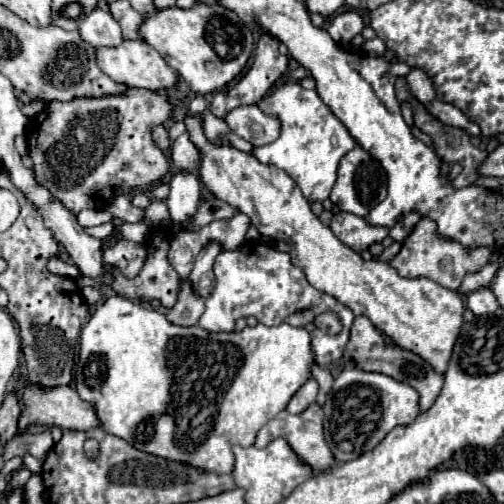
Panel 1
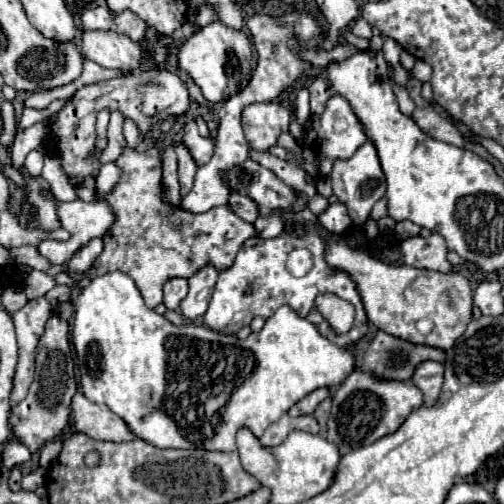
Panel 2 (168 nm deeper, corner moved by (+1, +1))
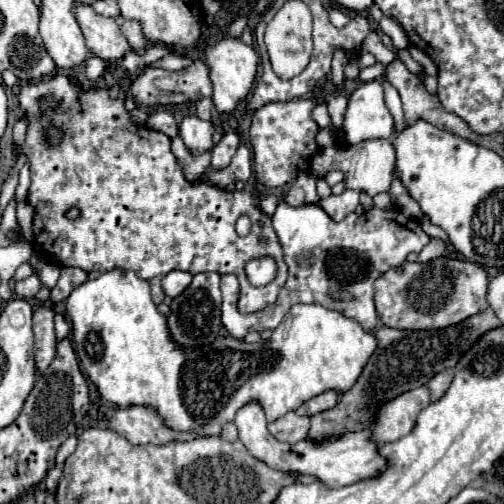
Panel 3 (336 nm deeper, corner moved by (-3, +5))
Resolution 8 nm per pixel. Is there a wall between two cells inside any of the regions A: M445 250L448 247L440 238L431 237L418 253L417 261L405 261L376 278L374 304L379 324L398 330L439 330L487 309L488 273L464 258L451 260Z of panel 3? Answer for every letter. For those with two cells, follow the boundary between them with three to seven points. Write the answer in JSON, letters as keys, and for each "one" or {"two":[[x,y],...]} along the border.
{"A":{"two":[[446,255],[426,262],[417,261]]}}

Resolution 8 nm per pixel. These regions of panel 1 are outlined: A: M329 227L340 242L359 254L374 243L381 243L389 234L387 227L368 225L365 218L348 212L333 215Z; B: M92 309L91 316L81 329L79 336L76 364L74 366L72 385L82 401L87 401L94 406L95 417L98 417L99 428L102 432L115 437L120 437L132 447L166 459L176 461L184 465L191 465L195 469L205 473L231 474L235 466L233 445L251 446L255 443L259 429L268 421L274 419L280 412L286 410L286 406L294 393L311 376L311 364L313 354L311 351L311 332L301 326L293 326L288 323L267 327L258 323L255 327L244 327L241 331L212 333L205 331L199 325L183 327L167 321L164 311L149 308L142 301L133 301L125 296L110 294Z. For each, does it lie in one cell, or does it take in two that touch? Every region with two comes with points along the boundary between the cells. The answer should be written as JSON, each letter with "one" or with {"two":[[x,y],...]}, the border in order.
{"A":"one","B":"one"}

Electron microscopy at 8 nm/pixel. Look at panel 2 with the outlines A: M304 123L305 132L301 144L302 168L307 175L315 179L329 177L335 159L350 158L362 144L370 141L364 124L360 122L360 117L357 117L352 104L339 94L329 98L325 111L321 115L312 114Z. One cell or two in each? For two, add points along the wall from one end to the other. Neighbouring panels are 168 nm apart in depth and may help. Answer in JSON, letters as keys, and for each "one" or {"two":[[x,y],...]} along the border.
{"A":"one"}

